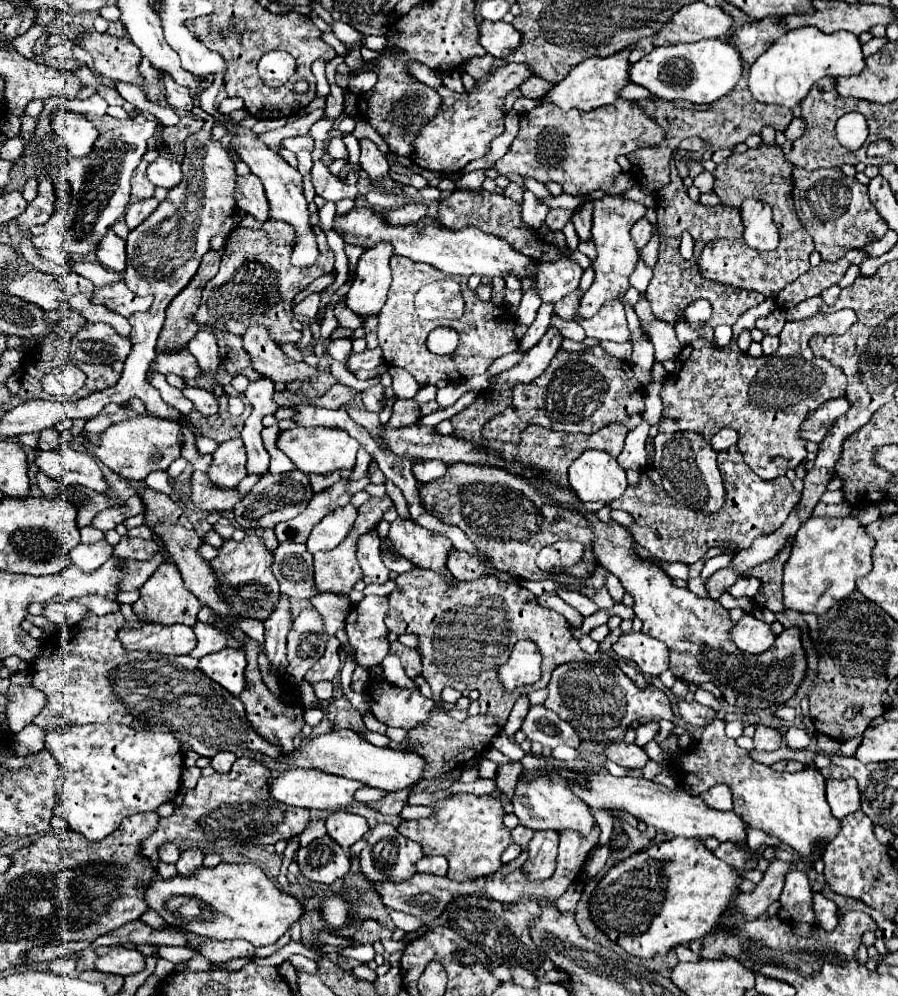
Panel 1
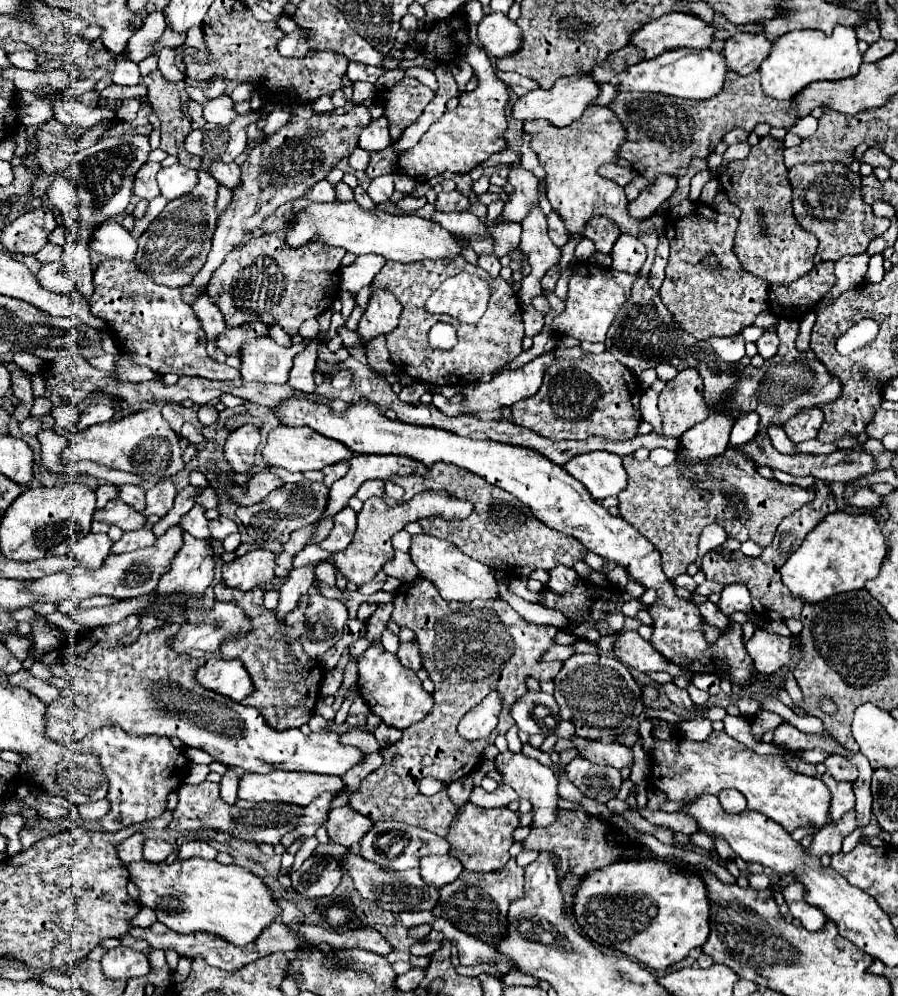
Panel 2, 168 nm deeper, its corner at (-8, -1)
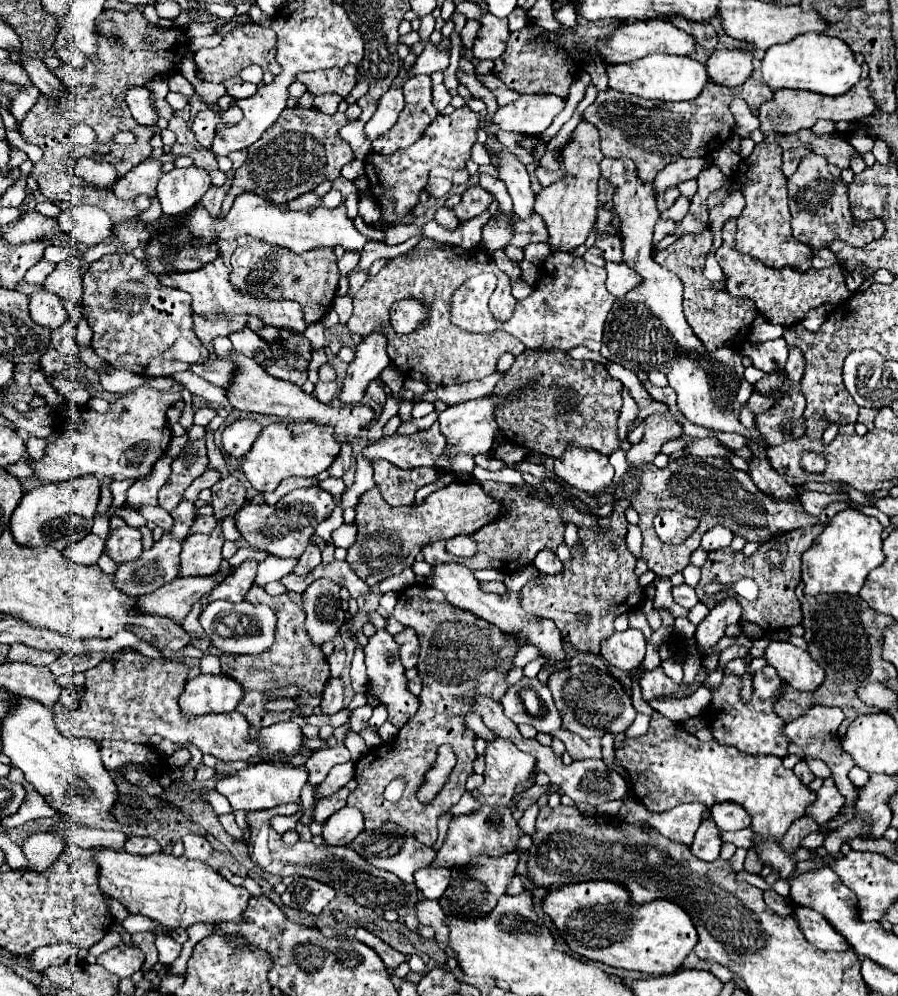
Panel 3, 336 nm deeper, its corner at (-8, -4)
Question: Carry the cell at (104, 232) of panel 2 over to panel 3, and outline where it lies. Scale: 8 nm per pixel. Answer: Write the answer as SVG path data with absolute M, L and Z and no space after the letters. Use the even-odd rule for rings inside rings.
M71 206L67 212L61 212L57 222L61 230L77 238L85 246L95 246L111 238L113 222L111 218L95 206Z

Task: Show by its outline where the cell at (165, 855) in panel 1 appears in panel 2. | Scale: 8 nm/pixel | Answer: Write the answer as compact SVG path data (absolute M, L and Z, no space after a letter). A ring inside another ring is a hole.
M145 839L145 843L143 843L143 859L147 859L147 861L161 863L171 853L173 853L173 845L167 843L167 841L161 841L161 839Z

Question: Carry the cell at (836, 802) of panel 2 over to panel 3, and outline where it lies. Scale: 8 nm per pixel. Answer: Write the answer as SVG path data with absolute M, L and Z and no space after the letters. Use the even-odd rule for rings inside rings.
M827 778L823 786L817 790L817 800L807 808L807 814L815 818L819 824L823 824L829 822L833 816L837 816L843 804L845 798L839 794L833 778Z

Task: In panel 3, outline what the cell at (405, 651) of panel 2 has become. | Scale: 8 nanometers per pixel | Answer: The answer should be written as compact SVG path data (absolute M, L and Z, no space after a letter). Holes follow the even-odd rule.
M405 628L401 634L395 636L395 642L399 644L403 666L405 668L415 668L417 666L417 658L419 658L419 640L417 640L415 630Z

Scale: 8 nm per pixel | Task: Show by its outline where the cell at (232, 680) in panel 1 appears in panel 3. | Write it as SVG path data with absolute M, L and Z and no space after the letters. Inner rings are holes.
M199 674L187 682L179 706L187 716L231 712L241 702L243 694L243 686L225 674Z

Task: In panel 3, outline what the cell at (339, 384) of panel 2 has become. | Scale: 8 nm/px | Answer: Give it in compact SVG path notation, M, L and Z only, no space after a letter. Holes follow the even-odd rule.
M319 382L319 384L315 386L315 394L317 394L317 400L319 400L319 402L329 404L329 402L333 400L333 396L339 394L339 384L337 384L337 382L327 382L327 384Z

